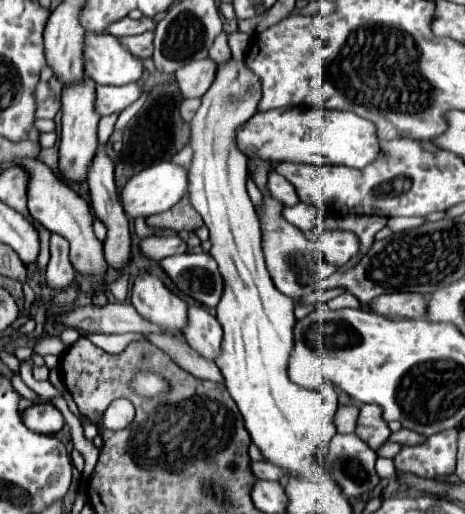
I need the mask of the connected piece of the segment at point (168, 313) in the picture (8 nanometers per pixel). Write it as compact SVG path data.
M149 271L137 275L131 301L141 317L157 325L163 325L171 331L181 331L185 327L187 303L171 293L165 283Z

